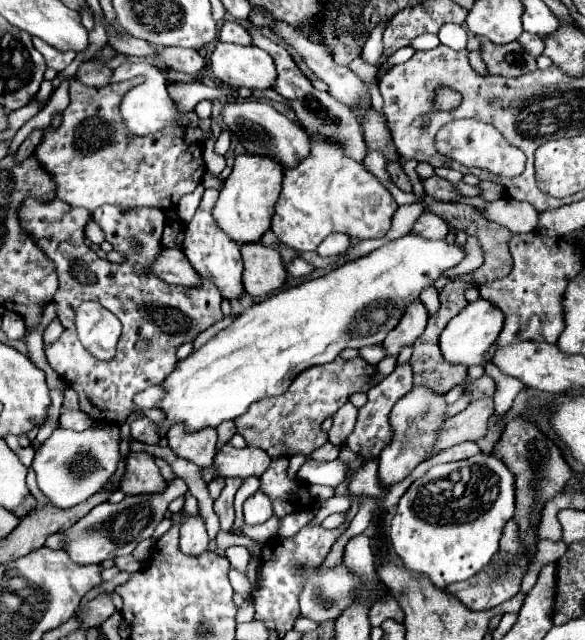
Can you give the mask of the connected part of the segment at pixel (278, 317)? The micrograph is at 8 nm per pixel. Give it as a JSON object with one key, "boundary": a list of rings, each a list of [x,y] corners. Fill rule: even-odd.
{"boundary":[[[415,232],[403,238],[391,240],[385,246],[369,252],[363,258],[347,262],[325,276],[309,278],[293,288],[281,290],[267,300],[247,308],[231,326],[213,336],[201,350],[193,352],[189,358],[179,360],[175,370],[163,380],[165,398],[159,408],[165,410],[167,420],[157,426],[157,434],[165,436],[167,430],[183,422],[187,430],[199,430],[205,426],[217,428],[223,420],[233,420],[247,412],[247,408],[265,396],[283,394],[291,380],[309,366],[331,362],[345,348],[363,348],[371,344],[381,344],[383,338],[399,324],[407,306],[419,300],[419,294],[435,286],[445,272],[457,266],[465,258],[465,248],[457,244],[447,244],[445,240],[423,238]]]}

